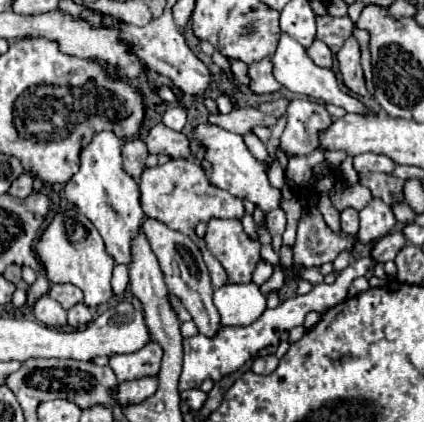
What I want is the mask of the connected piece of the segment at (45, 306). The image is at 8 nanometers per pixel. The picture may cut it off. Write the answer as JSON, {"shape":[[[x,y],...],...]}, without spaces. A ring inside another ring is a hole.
{"shape":[[[42,295],[34,303],[32,311],[34,311],[34,317],[48,327],[62,327],[66,323],[66,311],[62,309],[62,305],[58,301],[50,299],[48,295]]]}

